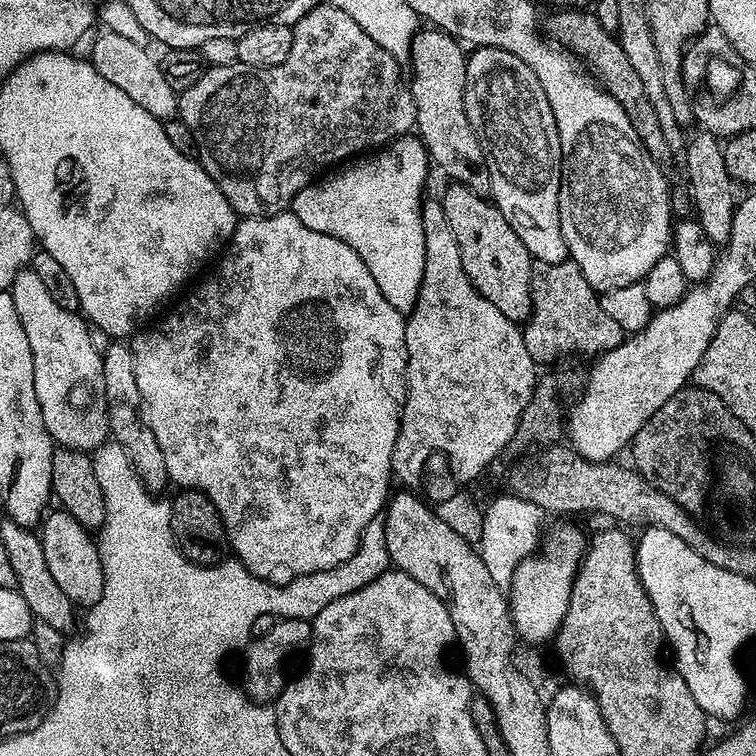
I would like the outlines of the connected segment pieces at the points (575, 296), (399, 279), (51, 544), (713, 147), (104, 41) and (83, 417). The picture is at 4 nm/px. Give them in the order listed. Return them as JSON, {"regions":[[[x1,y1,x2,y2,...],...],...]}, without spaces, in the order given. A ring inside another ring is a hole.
{"regions":[[[570,258,561,263,533,261,531,300,532,313,523,325,522,334,526,350,538,366,555,365,570,354,594,358,616,349,625,339,626,333,618,322,602,309,599,293]],[[412,134,400,136,371,154,361,155,321,175,315,182,306,185,290,205,290,210,298,218,298,222,302,222,302,226,310,226,310,230,318,230,318,234,330,234,330,238,346,242,346,246,350,246,350,250,354,250,354,254,358,254,358,258,366,262,366,270,370,270,374,282,378,282,378,290,382,290,386,302,390,302,394,310,405,314,411,312,418,302,422,270,426,266,422,197,425,195,423,192,424,183,428,180,428,168,430,169,430,161,424,143]],[[57,510,45,515,38,535,42,542,42,554,46,554,46,566,50,566,50,574,54,574,58,590,62,590,62,594,66,594,66,598,70,598,81,609,94,607,104,593,104,575,100,546,93,533,70,513]],[[703,130,697,131,697,136,687,141,686,147,682,153,684,164,688,167,688,184,692,187,690,191,690,204,696,212,695,219,699,220,702,230,706,230,706,238,710,238,713,244,723,246,727,244,730,238,730,226,732,225,732,214,736,211,738,196,732,193,734,189,734,181,731,174,726,170,726,158,724,157,724,149,721,141,713,136,711,132]],[[104,30,96,37,90,63,102,78,106,78,106,82,114,82,118,90,130,94,130,98,134,98,142,110,154,114,161,122,171,120,178,112,178,93,172,89,170,82,166,82,161,61,157,57,155,60,148,50,145,45]],[[31,266,24,268,18,274,18,278,14,278,10,291,14,310,18,310,18,319,22,322,22,330,26,330,26,339,30,342,30,358,34,358,34,390,38,394,38,406,42,406,42,422,46,422,46,430,52,435,53,441,59,447,74,448,78,452,91,453,105,443,110,435,107,420,106,385,103,377,103,358,101,352,94,350,93,344,90,343,90,325,80,312,71,312,64,309,63,306,58,306,58,302,54,302,53,296,50,295,48,287,42,283,42,278,38,278,38,274]]]}

